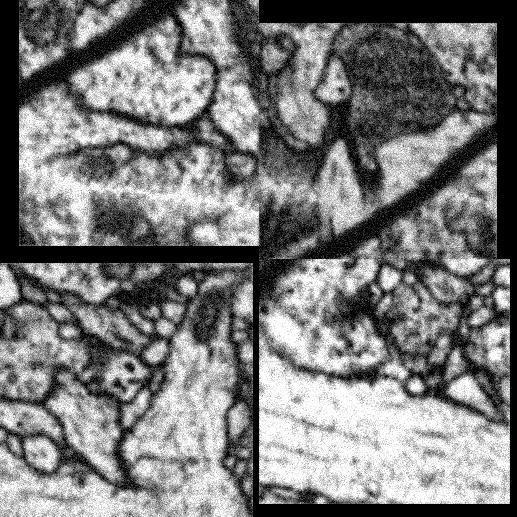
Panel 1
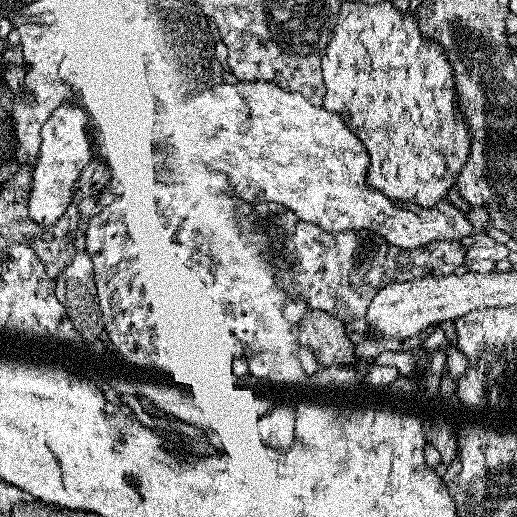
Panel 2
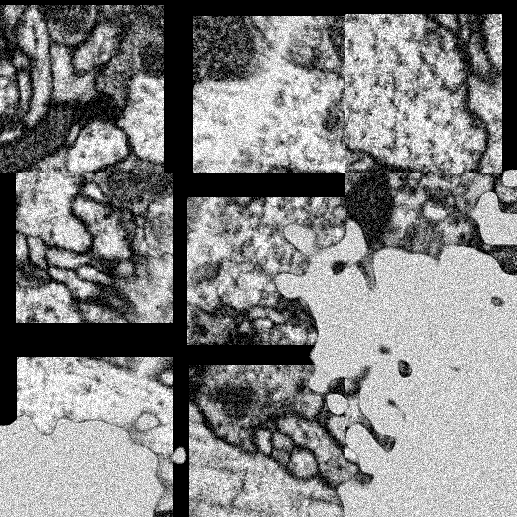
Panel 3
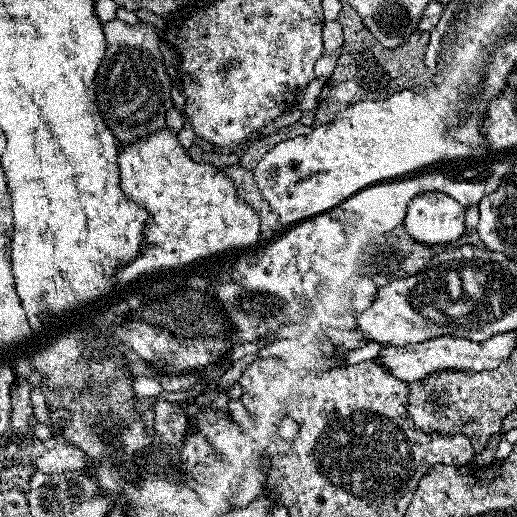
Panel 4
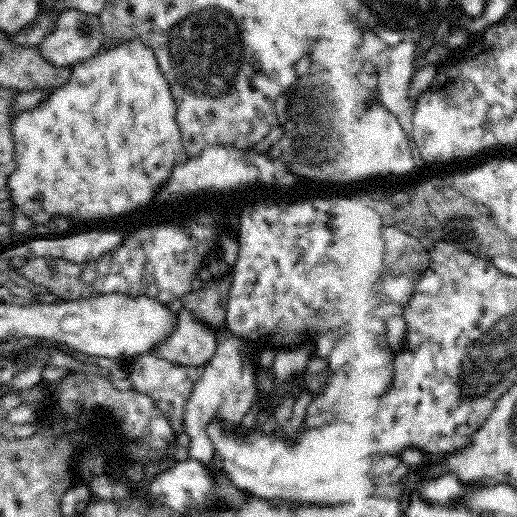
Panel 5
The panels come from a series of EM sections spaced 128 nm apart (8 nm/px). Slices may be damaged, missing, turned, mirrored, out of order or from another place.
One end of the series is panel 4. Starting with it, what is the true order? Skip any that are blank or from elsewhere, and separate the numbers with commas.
4, 3, 1, 2, 5

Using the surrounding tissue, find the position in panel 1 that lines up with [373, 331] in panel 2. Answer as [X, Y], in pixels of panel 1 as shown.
[130, 284]

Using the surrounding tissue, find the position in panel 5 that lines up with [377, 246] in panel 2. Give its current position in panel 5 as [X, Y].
[122, 247]

